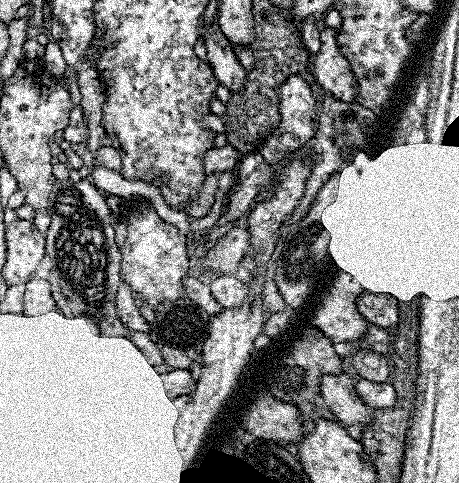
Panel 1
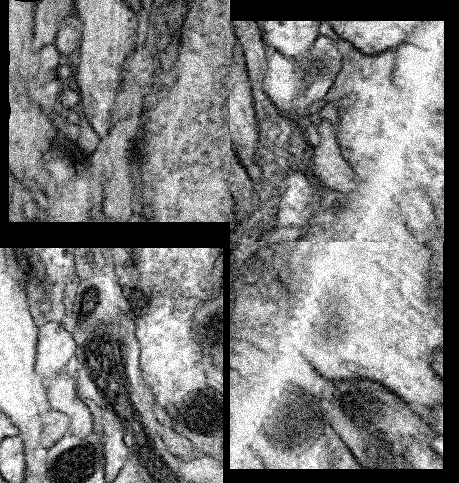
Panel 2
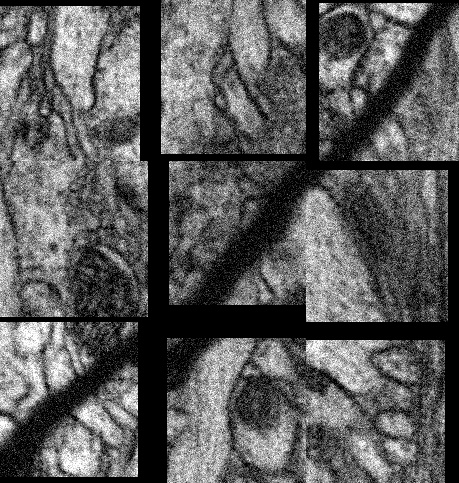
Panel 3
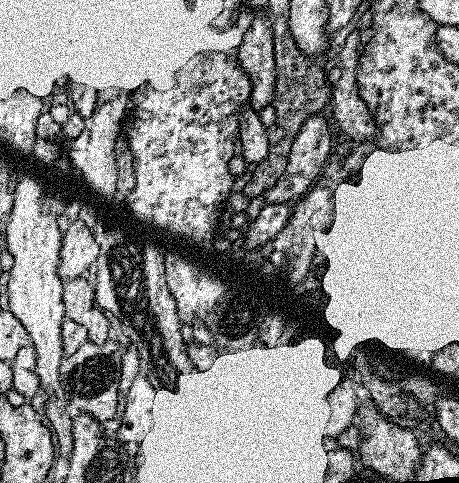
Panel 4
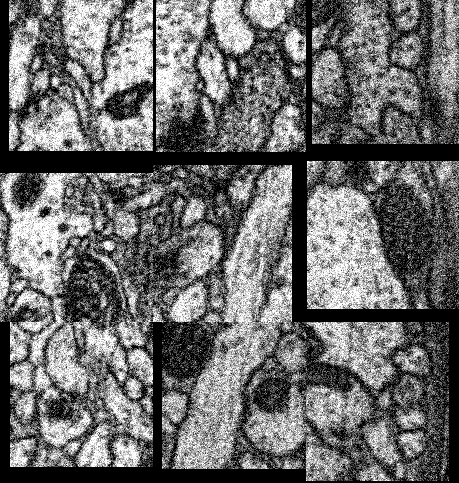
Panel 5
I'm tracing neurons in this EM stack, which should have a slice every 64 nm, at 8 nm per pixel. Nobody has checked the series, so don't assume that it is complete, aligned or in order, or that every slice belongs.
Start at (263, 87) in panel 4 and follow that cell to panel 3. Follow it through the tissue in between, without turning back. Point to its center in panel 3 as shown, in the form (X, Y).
(249, 39)

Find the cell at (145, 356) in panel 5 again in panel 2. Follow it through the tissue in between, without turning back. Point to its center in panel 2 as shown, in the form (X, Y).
(180, 444)

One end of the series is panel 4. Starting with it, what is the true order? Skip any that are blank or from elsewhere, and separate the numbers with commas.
4, 2, 1, 3, 5

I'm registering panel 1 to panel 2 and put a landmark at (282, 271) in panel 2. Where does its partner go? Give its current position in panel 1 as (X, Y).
(286, 216)

